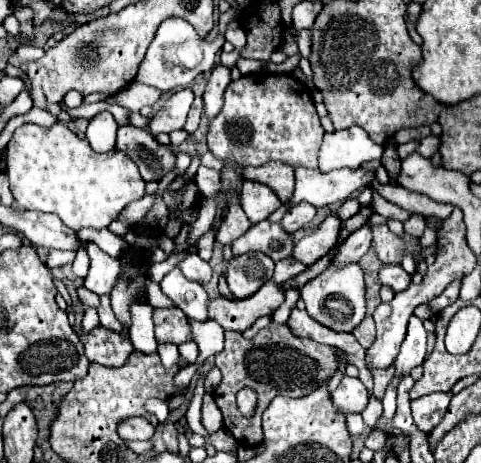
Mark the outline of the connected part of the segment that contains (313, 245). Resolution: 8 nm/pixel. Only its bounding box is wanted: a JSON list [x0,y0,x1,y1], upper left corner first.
[292,214,342,266]

